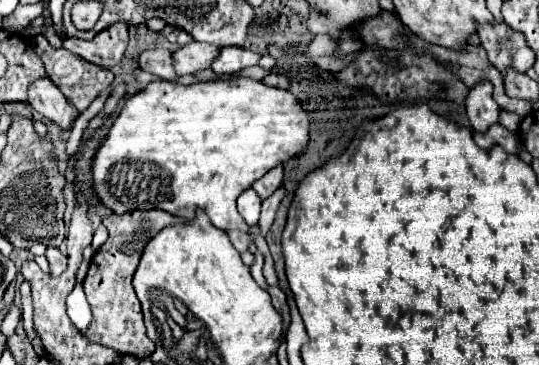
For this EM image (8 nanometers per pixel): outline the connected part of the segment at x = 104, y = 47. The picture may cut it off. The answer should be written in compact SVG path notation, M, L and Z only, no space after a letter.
M114 23L114 25L106 27L104 31L96 33L96 37L90 41L66 39L64 47L94 65L112 69L114 65L120 63L120 59L124 57L124 51L128 47L128 25Z

